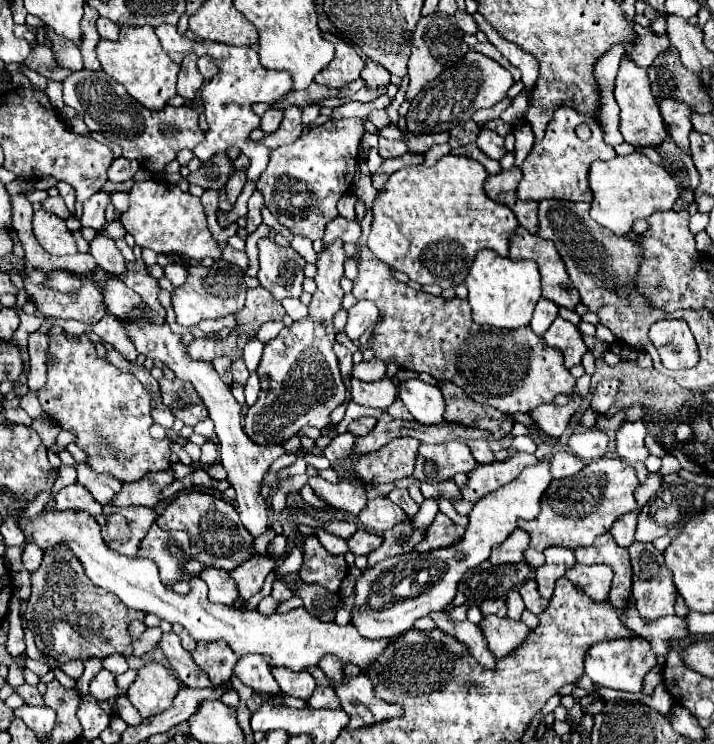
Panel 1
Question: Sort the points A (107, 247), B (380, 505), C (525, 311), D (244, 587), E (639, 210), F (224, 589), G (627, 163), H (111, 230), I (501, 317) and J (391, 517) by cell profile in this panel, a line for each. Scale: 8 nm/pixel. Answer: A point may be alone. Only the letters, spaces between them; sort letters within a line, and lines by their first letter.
A
B J
C I
D
E G
F
H

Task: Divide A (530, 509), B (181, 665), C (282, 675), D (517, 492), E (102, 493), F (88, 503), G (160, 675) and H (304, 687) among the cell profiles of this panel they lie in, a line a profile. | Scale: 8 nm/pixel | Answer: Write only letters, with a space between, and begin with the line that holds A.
A D
B
C H
E
F
G

